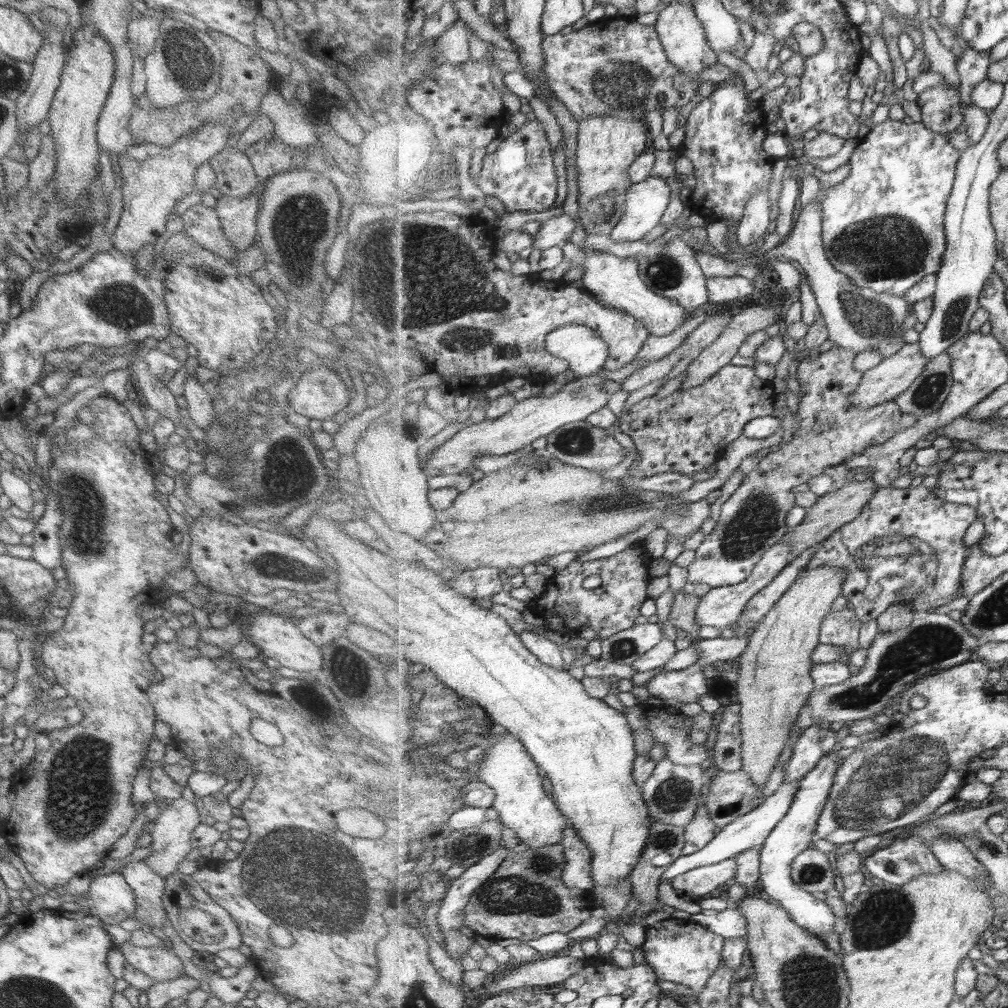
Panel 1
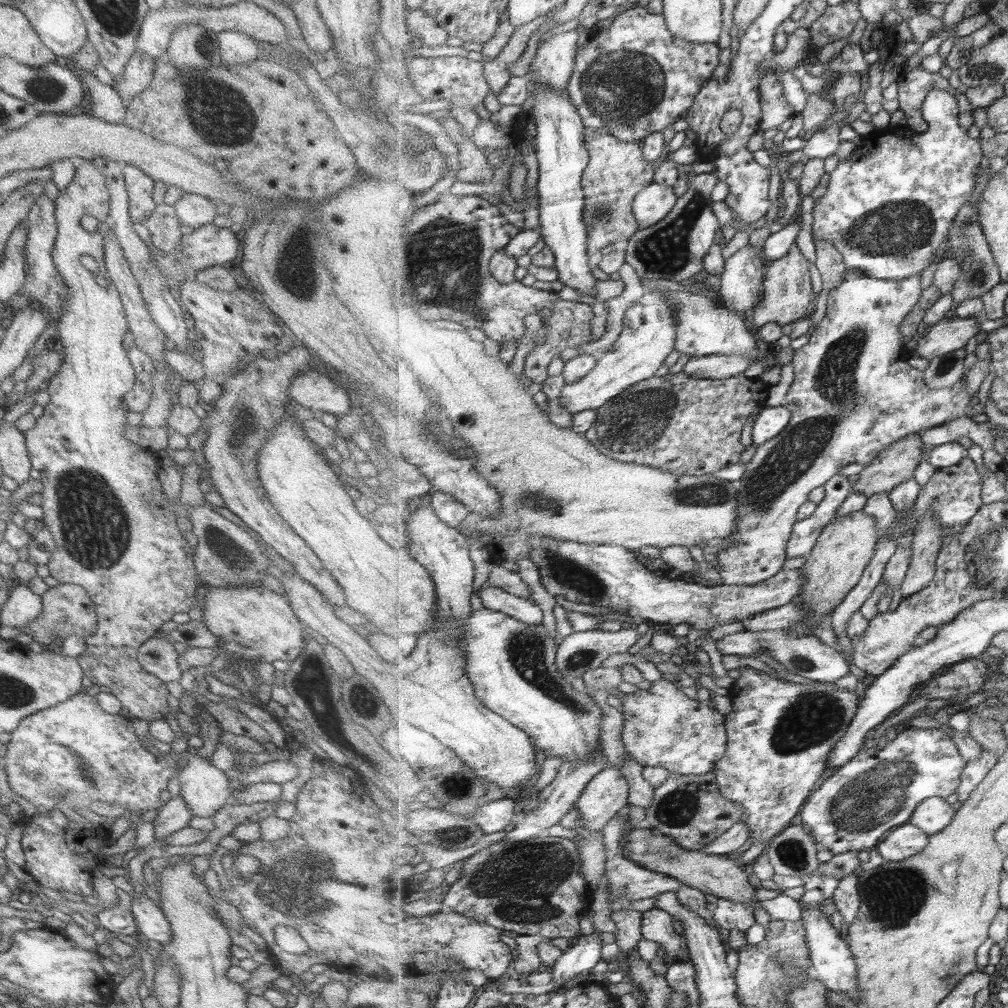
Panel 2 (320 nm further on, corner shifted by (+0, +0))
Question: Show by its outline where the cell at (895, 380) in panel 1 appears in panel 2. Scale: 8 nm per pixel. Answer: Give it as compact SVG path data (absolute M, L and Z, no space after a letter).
M984 315L973 318L961 318L959 316L943 319L924 337L918 337L916 355L925 358L928 362L937 356L961 350L967 346L971 338L975 338L981 330L979 322Z

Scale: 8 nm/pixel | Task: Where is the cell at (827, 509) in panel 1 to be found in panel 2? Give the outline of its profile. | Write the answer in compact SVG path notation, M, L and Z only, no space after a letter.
M917 433L895 442L860 473L852 493L863 493L869 498L879 493L890 493L901 483L909 481L922 462L924 447Z

